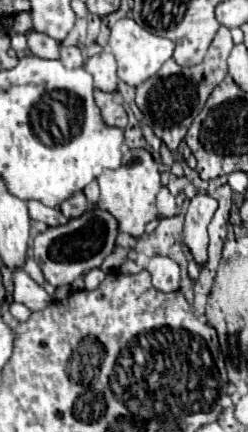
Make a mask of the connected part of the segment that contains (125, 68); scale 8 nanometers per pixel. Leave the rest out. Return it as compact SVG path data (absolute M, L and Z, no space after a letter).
M128 17L120 19L114 25L108 47L118 61L118 77L132 87L138 87L152 75L156 75L158 69L164 65L164 61L168 61L172 57L172 51L174 51L174 43L170 39L148 33L144 27L140 27L134 19L128 19Z

